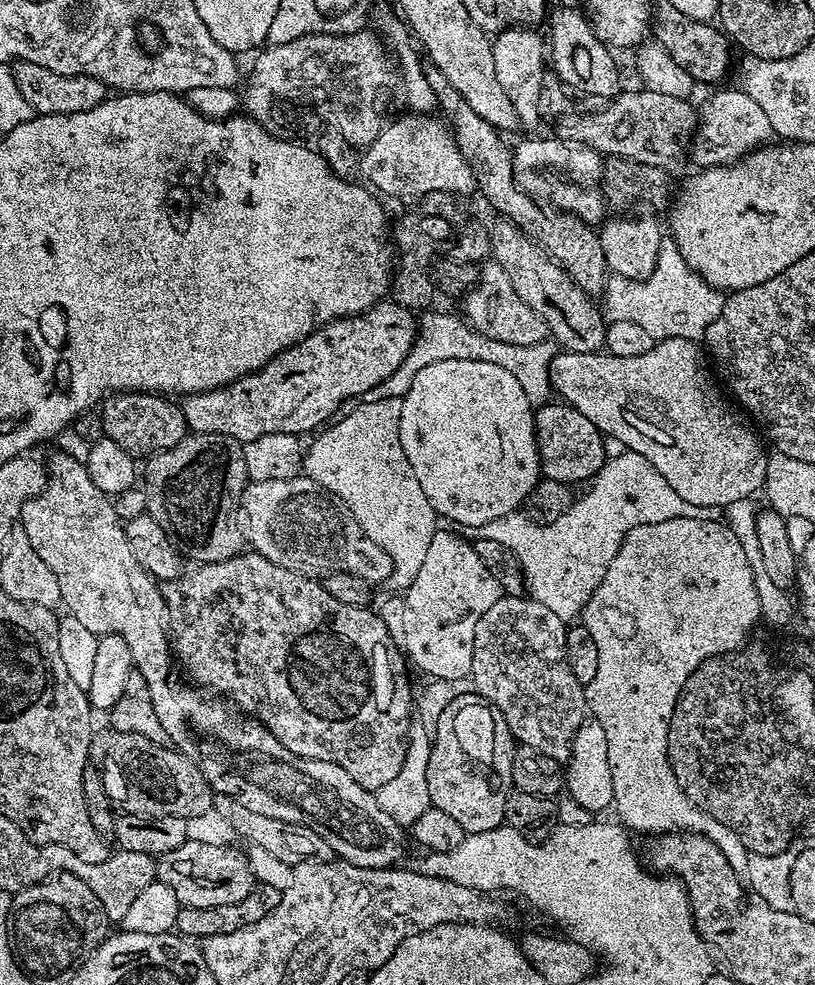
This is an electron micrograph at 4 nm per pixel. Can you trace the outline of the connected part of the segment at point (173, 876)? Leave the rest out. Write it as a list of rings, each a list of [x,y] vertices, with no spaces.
[[[189,839],[178,850],[170,850],[170,854],[156,860],[156,880],[170,886],[185,908],[230,906],[254,891],[252,861],[245,853],[243,856],[236,846],[210,846],[210,842]]]

